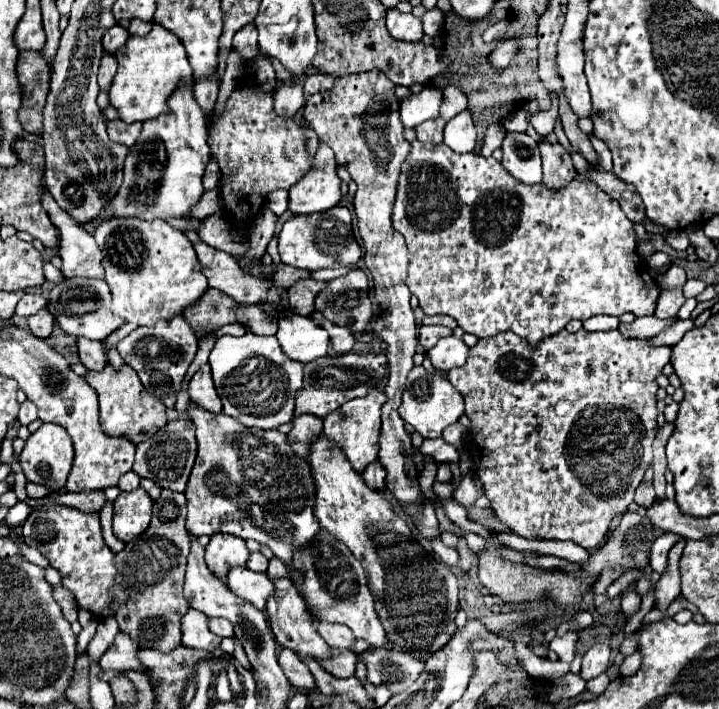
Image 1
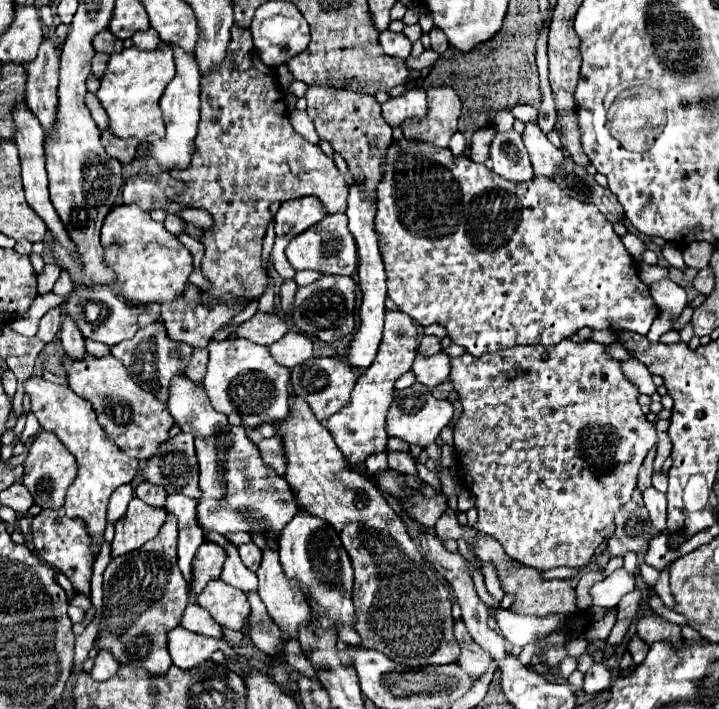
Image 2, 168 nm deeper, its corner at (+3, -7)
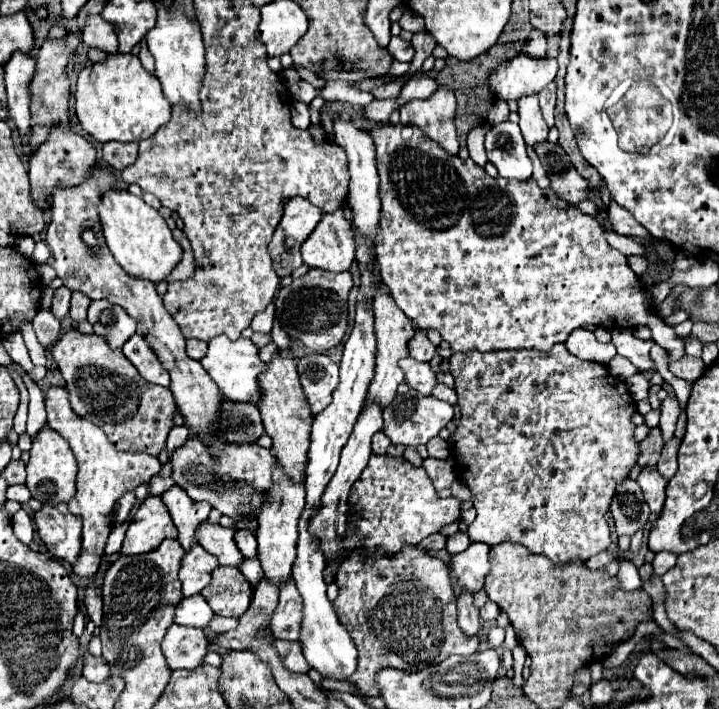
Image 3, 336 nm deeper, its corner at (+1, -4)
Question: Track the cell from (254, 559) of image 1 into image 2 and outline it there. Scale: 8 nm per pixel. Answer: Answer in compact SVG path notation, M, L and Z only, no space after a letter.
M248 542L248 544L240 544L238 550L240 550L240 558L246 564L246 568L256 572L256 568L260 566L260 548L254 542Z

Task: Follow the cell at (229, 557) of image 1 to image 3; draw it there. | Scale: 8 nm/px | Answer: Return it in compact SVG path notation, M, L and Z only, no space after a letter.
M194 545L190 553L184 555L182 559L182 569L180 569L180 581L182 581L182 593L184 597L200 593L206 585L210 585L210 575L218 567L218 559L202 545Z

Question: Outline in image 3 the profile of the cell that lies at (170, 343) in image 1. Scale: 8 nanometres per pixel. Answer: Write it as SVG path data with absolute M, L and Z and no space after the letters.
M132 335L124 347L122 353L128 357L128 361L138 369L138 373L150 381L150 383L158 383L162 387L170 385L170 375L168 371L162 367L162 363L158 361L156 353L150 349L148 341L142 335Z

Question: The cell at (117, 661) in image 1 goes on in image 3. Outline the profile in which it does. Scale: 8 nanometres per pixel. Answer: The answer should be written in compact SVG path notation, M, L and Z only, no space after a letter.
M86 653L84 673L82 675L92 683L102 683L102 681L106 681L110 677L110 665L106 665L104 657L94 657L94 655Z

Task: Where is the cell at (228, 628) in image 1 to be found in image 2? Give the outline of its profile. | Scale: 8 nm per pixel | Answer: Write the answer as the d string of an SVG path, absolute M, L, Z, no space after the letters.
M190 602L182 614L180 626L202 634L202 636L212 636L212 638L222 638L222 626L216 624L216 620L212 620L212 616L208 614L208 610L204 610L200 604Z

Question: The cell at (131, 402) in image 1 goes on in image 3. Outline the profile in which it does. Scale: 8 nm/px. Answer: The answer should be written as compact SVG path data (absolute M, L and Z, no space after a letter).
M70 329L54 343L52 357L62 377L66 379L66 389L70 393L70 403L74 413L102 427L104 433L108 435L108 441L118 451L148 453L156 457L166 447L166 437L168 437L168 431L174 427L174 413L176 413L172 393L166 387L160 387L142 379L134 369L134 365L130 365L130 361L122 355L120 349L112 349L100 335L82 335L76 329Z

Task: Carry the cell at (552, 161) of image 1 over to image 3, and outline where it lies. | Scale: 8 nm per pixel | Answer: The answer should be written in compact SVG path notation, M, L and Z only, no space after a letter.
M528 95L518 101L518 115L520 115L520 129L528 147L548 141L548 125L542 119L536 95Z

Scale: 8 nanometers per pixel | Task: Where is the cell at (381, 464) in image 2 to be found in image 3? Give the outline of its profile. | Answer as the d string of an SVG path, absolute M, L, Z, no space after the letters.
M378 431L374 437L372 437L372 451L378 453L378 455L386 455L386 449L390 447L390 441L384 437L382 431Z

